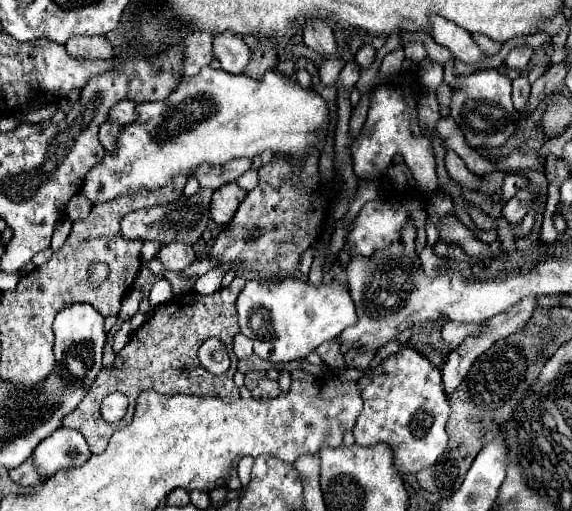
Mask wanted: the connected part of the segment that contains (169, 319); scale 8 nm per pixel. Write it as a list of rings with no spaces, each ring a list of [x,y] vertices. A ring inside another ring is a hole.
[[[238,275],[238,277],[234,277],[230,287],[222,287],[216,293],[210,293],[210,295],[200,295],[196,291],[182,293],[182,295],[174,297],[170,303],[156,307],[154,317],[148,319],[138,331],[134,331],[130,335],[130,341],[126,343],[126,347],[120,353],[116,353],[112,367],[102,369],[98,373],[98,377],[92,383],[90,391],[86,393],[84,401],[80,401],[76,411],[72,411],[72,413],[68,413],[68,417],[64,417],[62,425],[84,433],[84,437],[90,445],[90,451],[100,453],[102,449],[106,449],[110,435],[116,429],[122,429],[128,423],[128,419],[134,415],[134,405],[136,405],[136,397],[140,395],[140,391],[152,389],[152,385],[168,383],[170,395],[176,395],[176,393],[218,395],[224,401],[238,399],[238,389],[234,385],[234,373],[236,373],[238,359],[232,351],[232,341],[234,341],[234,335],[240,333],[234,303],[236,303],[236,297],[240,295],[240,291],[244,289],[244,285],[246,285],[246,279],[242,275]],[[208,337],[220,339],[226,345],[228,355],[232,359],[230,369],[222,375],[208,373],[198,361],[198,349]],[[182,367],[184,367],[184,373],[182,373]],[[116,391],[124,393],[130,399],[128,413],[118,423],[106,423],[100,415],[100,403],[106,395],[116,393]]]

